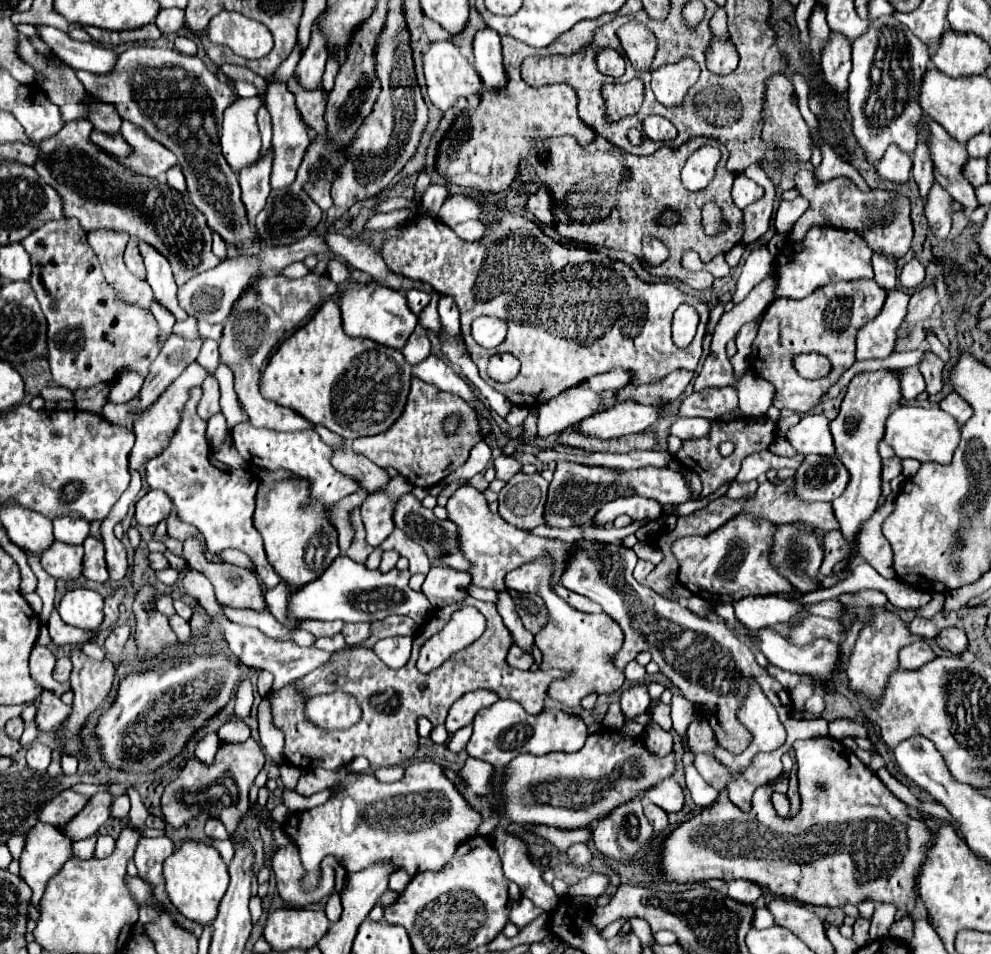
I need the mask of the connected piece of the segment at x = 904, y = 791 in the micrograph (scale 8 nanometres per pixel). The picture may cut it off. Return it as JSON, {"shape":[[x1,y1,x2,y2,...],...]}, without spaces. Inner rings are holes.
{"shape":[[881,767,881,769,877,771,877,777,883,781,883,785,887,785,887,789,889,789,897,799,901,799,903,803,907,803,907,805,911,805,911,807,917,807,917,805,919,805,917,797,915,797,907,787,903,787,895,777,891,777,885,767]]}

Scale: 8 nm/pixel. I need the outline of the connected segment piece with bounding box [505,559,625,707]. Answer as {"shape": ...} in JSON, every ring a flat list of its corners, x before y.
{"shape":[[535,559,535,563,525,563,523,567,517,567,505,577,507,589,525,591,539,595,549,611,547,623,541,627,541,631,535,635,535,643,543,655,539,669,563,669,569,675,563,679,555,679,549,687,549,697,567,705,577,707,581,699,589,693,615,693,621,689,625,675,611,663,611,655,619,651,623,645,623,631,621,627,607,617,605,613,581,613,575,611,571,605,567,605,553,589,551,589,551,559]]}

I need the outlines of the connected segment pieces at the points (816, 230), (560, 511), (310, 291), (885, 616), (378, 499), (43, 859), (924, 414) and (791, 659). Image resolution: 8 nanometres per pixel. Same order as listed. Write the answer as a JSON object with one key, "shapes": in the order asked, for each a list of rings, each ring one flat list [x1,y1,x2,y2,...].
{"shapes":[[[811,227,803,237,803,243,785,241,785,247,775,257,775,299,803,299,811,295,817,287,833,281,851,281,851,279,871,279,871,249,867,241,855,231,839,231,839,227]],[[559,459,555,463,557,463,557,469,549,485,547,503,545,503,545,525,547,527,569,529,569,527,587,525,597,515,603,503,609,503,621,495,631,497,637,493,641,497,657,499,661,505,665,503,679,505,679,503,689,501,689,491,687,491,683,475,671,469,659,469,653,465,639,467,639,469,611,469,611,467,581,465,581,463,573,463,565,459]],[[281,275,273,277,261,277,255,285,255,291,245,295,237,309,231,313,225,329,223,339,219,341,221,361,231,367,235,375,235,393,241,397,243,409,249,415,251,425,255,427,267,427,273,431,301,431,301,429,313,429,313,425,303,419,297,411,291,411,289,407,279,407,273,401,267,401,259,393,259,369,269,359,273,347,277,347,287,335,291,335,295,329,299,329,307,317,325,303,331,295,337,293,337,285,325,277,325,275,307,275,303,281,285,279]],[[867,607,865,611,867,623,863,625,863,631,859,633,859,639,855,643,855,649,847,663,847,677,849,677,849,689,851,691,863,691,871,699,879,699,885,687,885,681,891,671,899,669,897,653,903,645,909,645,919,640,927,641,938,656,956,656,941,649,934,639,922,638,919,635,911,635,903,623,903,619,889,611,887,607]],[[397,475,391,479,391,483,385,489,371,493,367,501,361,505,361,517,367,531,365,541,371,547,381,545,389,537,389,533,395,529,393,519,391,519,393,505,401,495,409,493,411,489,413,489,411,483,407,483,403,475]],[[37,823,25,833,25,847,19,859,19,875,33,891,33,905,39,909,47,881,71,859,71,841,47,823]],[[903,405,903,407,897,407,889,415,883,441,891,445,895,455,901,459,913,457,913,459,919,459,921,463,925,461,949,463,955,447,959,445,959,425,949,413,937,407,927,409,927,407,905,407]],[[719,603,717,607,717,613,733,627,737,629,741,635,751,635,755,639,759,639,759,649,761,653,769,659,769,663,785,669,785,671,793,671,797,675,807,675,813,685,817,689,823,689,823,693,831,695,835,693,835,687,837,687,837,673,839,673,839,667,841,667,841,643,831,643,831,639,815,639,815,643,809,643,807,647,795,647,795,645,789,645,785,641,785,637,781,637,777,631,773,629,759,629,759,631,747,631,735,617,733,613,733,605,727,605,727,603]]]}

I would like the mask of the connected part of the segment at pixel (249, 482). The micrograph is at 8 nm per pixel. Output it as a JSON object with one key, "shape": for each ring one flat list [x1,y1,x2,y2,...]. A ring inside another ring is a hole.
{"shape":[[193,387,187,407,183,407,183,419,179,421,179,431,175,431,169,447,163,449,161,455,147,461,147,485,149,489,165,491,171,497,180,520,199,529,210,553,217,555,221,549,227,547,247,553,255,565,255,575,263,581,267,589,273,589,279,585,281,579,279,575,275,575,273,567,269,565,263,549,263,539,259,531,253,527,255,493,259,481,245,469,235,471,225,465,223,469,217,465,205,439,207,423,195,411,199,399,201,399,201,387]]}

